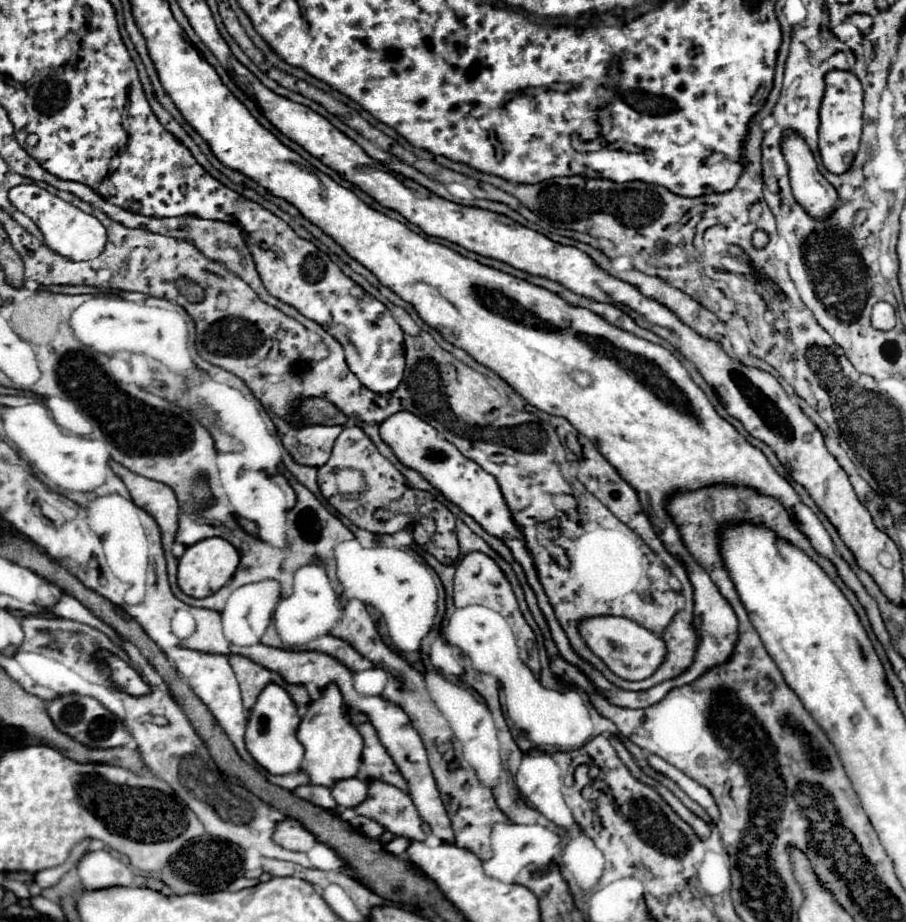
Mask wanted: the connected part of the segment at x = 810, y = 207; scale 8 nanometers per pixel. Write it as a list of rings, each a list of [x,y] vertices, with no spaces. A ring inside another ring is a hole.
[[[786,131],[782,135],[782,141],[780,141],[780,149],[782,149],[782,155],[788,163],[788,177],[790,177],[790,185],[792,185],[792,193],[796,197],[796,201],[806,207],[806,211],[810,211],[810,215],[818,215],[818,219],[824,219],[826,215],[830,215],[834,211],[834,203],[836,203],[836,191],[834,187],[820,175],[818,167],[816,167],[816,161],[814,161],[814,155],[810,151],[810,147],[806,145],[806,141],[800,137],[800,133],[796,131]]]

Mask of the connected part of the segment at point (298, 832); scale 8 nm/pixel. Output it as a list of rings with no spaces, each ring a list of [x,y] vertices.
[[[294,819],[280,821],[272,833],[272,839],[274,843],[290,851],[308,851],[318,843],[314,835],[310,835],[308,831],[302,831],[302,825],[294,823]]]

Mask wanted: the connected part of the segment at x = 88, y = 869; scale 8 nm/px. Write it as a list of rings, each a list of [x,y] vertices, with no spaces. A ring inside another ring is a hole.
[[[92,851],[80,859],[78,875],[88,891],[108,887],[132,887],[132,871],[108,851]]]

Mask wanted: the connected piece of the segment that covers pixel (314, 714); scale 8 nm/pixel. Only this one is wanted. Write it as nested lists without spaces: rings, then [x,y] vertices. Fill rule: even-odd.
[[[330,683],[322,697],[308,705],[308,711],[298,727],[298,741],[304,747],[304,765],[302,771],[308,773],[312,785],[322,785],[332,789],[338,781],[356,777],[362,757],[362,735],[356,731],[356,727],[346,719],[344,701],[334,683]]]

